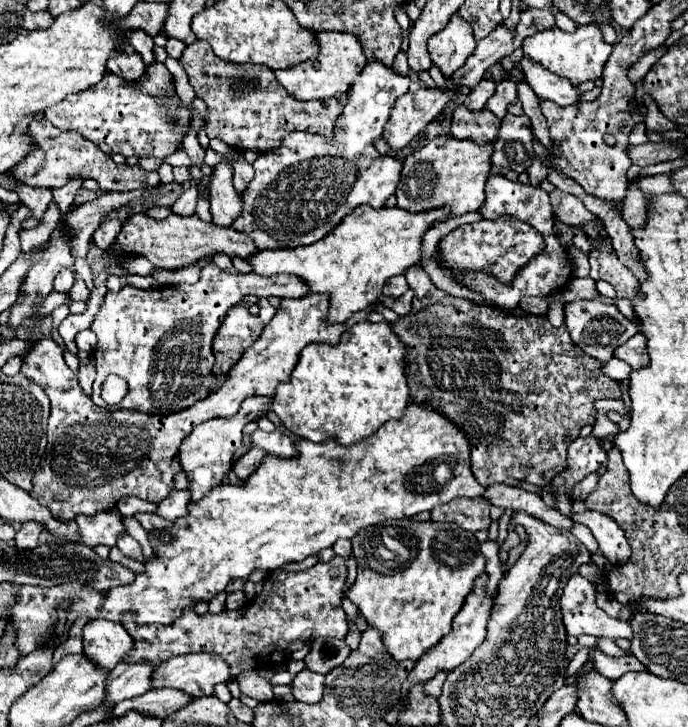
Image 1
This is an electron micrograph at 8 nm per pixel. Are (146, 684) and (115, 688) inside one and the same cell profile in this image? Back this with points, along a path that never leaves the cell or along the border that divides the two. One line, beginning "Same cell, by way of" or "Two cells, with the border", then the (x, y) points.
Same cell, by way of (133, 686)

